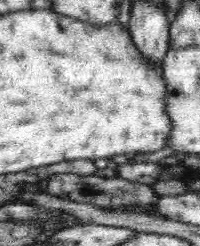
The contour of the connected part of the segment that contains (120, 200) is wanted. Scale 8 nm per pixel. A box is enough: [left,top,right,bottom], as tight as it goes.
[30,173,161,219]

